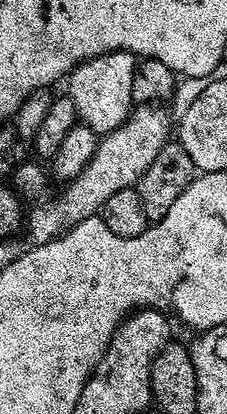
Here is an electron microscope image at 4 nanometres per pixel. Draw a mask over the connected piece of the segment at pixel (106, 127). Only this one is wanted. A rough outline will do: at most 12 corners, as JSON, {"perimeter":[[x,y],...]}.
{"perimeter":[[130,51],[78,63],[67,94],[78,120],[97,136],[127,121]]}

